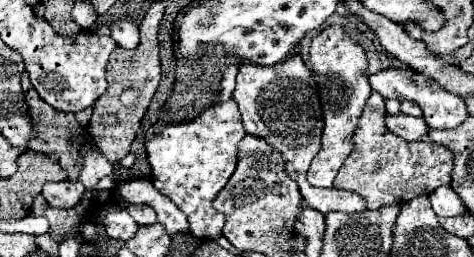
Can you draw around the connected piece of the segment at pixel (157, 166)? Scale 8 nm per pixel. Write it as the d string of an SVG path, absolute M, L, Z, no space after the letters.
M227 100L219 106L207 108L201 116L187 124L167 126L147 142L149 164L153 170L153 184L159 192L169 196L187 216L191 234L199 238L221 236L225 216L213 207L219 190L231 178L237 166L237 144L245 136L237 104Z

